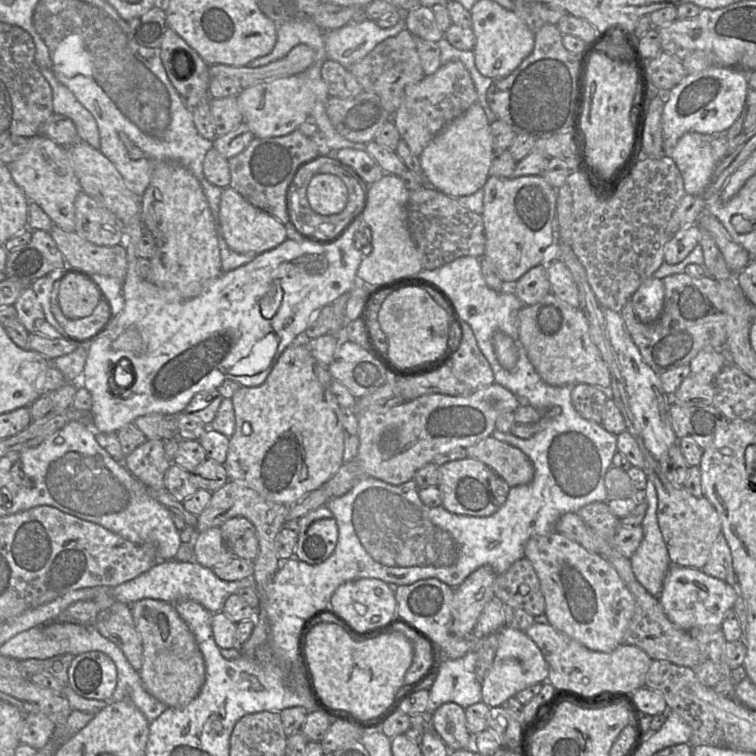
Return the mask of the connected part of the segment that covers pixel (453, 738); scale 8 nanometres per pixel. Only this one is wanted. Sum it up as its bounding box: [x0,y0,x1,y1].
[432,702,473,751]

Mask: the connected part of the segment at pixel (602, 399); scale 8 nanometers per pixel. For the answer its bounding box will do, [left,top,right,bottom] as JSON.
[571,384,609,425]

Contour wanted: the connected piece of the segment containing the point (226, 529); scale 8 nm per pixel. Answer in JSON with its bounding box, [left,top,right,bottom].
[220,517,259,561]

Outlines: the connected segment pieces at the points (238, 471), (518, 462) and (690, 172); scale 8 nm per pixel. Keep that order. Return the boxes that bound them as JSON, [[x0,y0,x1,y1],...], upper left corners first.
[[223,340,345,507],[466,437,534,487],[671,132,728,195]]

